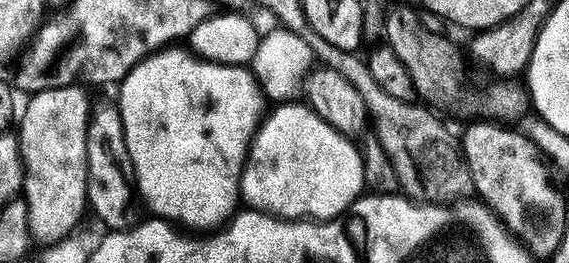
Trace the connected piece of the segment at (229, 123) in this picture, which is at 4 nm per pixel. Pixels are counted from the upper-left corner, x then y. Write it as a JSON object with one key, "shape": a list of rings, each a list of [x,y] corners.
{"shape":[[[174,45],[139,61],[117,88],[116,106],[124,125],[124,141],[134,166],[140,199],[154,210],[151,212],[157,218],[171,224],[186,229],[218,229],[239,206],[242,171],[246,168],[254,132],[264,118],[264,96],[257,80],[245,66],[211,63],[195,55],[193,50],[185,50]]]}

